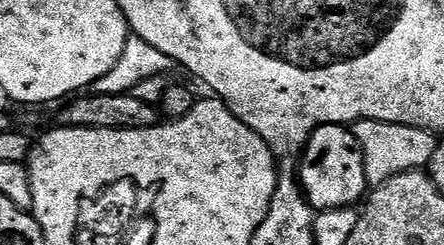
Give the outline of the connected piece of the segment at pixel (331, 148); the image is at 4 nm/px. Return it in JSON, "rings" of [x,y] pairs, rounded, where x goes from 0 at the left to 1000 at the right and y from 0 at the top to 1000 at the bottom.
{"rings":[[[782,510],[721,514],[712,527],[694,567],[694,592],[687,596],[671,673],[671,739],[705,861],[750,857],[773,841],[800,845],[831,771],[811,592],[800,543]]]}

